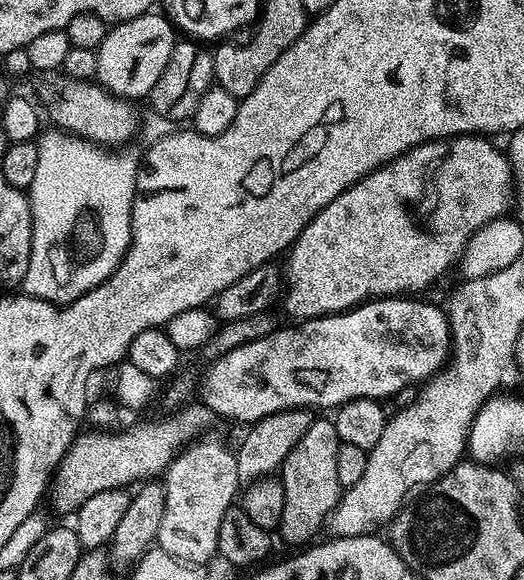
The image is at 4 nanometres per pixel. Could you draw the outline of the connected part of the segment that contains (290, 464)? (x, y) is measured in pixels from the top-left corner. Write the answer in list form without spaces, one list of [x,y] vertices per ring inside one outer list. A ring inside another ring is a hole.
[[[315,419],[312,420],[309,431],[297,439],[297,447],[293,447],[293,451],[289,451],[283,460],[281,480],[285,491],[285,511],[281,511],[277,533],[289,544],[299,545],[295,547],[304,546],[315,539],[313,537],[319,529],[321,531],[326,526],[327,519],[335,510],[335,504],[344,490],[337,479],[337,451],[340,444],[334,420]]]

